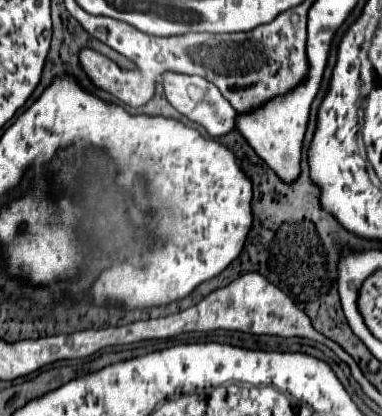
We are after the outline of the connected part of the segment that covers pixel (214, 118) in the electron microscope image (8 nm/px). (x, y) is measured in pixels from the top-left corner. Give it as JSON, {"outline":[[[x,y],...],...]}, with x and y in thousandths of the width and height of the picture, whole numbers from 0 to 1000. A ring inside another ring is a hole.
{"outline":[[[440,175],[429,180],[429,219],[435,219],[435,238],[445,243],[445,252],[487,276],[497,291],[529,300],[550,329],[586,329],[602,315],[618,310],[618,281],[623,272],[602,257],[602,248],[581,233],[581,224],[545,200],[539,190],[508,185],[508,180],[461,180],[461,175]]]}

